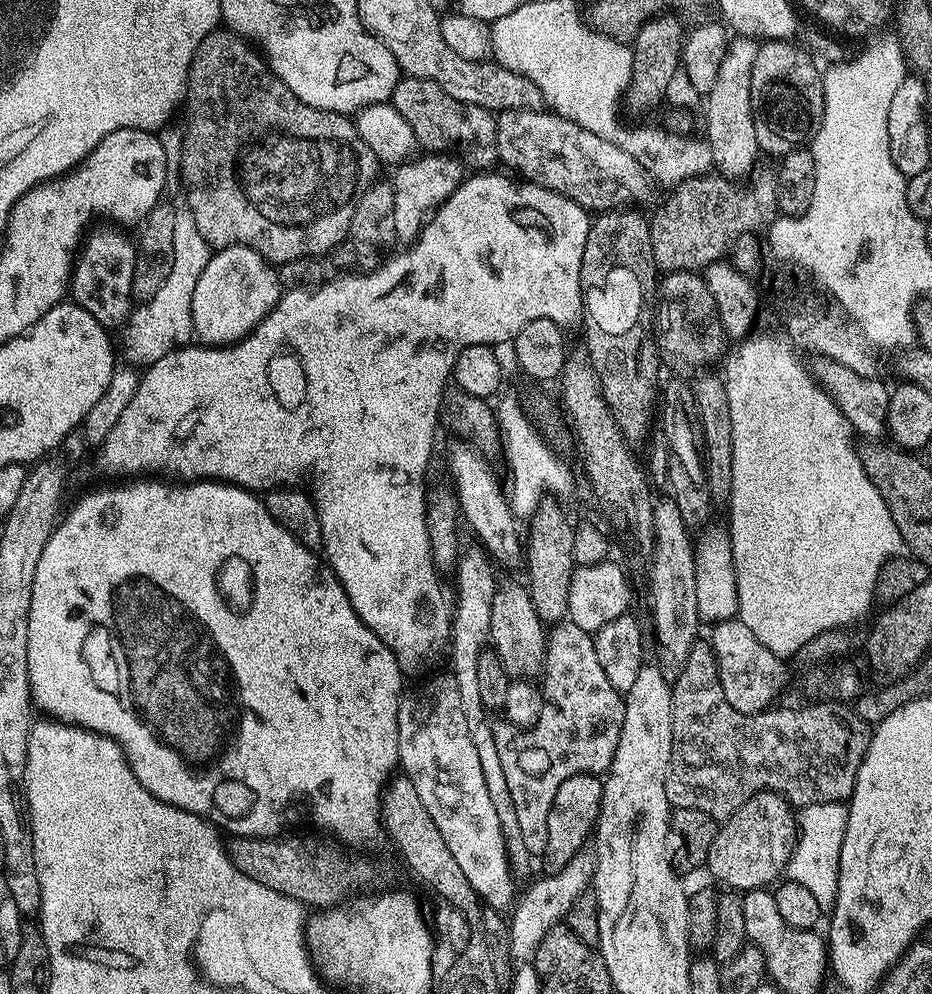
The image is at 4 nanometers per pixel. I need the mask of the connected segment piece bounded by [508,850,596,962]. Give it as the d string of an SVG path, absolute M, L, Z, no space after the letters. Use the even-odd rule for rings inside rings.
M583 850L578 852L560 872L548 872L544 874L541 880L536 880L528 889L519 897L518 903L511 909L510 923L508 929L512 937L510 938L510 950L512 951L512 959L516 962L532 962L535 958L535 952L539 948L539 944L548 936L548 932L552 928L557 927L567 917L570 906L574 906L576 899L583 892L589 891L592 879L596 873L596 854L592 850Z

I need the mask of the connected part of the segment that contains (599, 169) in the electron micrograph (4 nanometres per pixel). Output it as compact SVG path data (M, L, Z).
M527 108L499 113L496 116L496 154L501 165L504 163L506 167L513 168L508 170L519 174L527 183L537 184L546 190L562 194L578 206L582 206L589 214L608 212L612 208L622 208L631 204L640 206L640 203L651 194L652 188L654 189L647 170L630 154L626 154L626 150L619 149L595 134L590 134L589 130L582 130L582 126L557 116L551 110L535 112Z

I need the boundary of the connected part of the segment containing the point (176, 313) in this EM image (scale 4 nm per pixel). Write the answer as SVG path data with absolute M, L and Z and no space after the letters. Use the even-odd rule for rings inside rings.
M180 212L184 220L174 224L174 262L170 266L170 274L166 282L154 293L154 298L137 303L128 315L128 323L123 325L124 352L131 363L136 366L147 366L158 362L175 348L183 348L193 339L192 303L194 302L194 286L198 286L198 278L202 278L202 270L206 270L206 262L210 262L214 249L208 245L206 238L194 226L192 212Z

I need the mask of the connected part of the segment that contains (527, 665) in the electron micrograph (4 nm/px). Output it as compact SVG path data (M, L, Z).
M523 583L497 587L490 606L488 631L494 654L502 662L510 678L536 678L544 671L544 655L548 649L546 626L534 610L534 602Z

